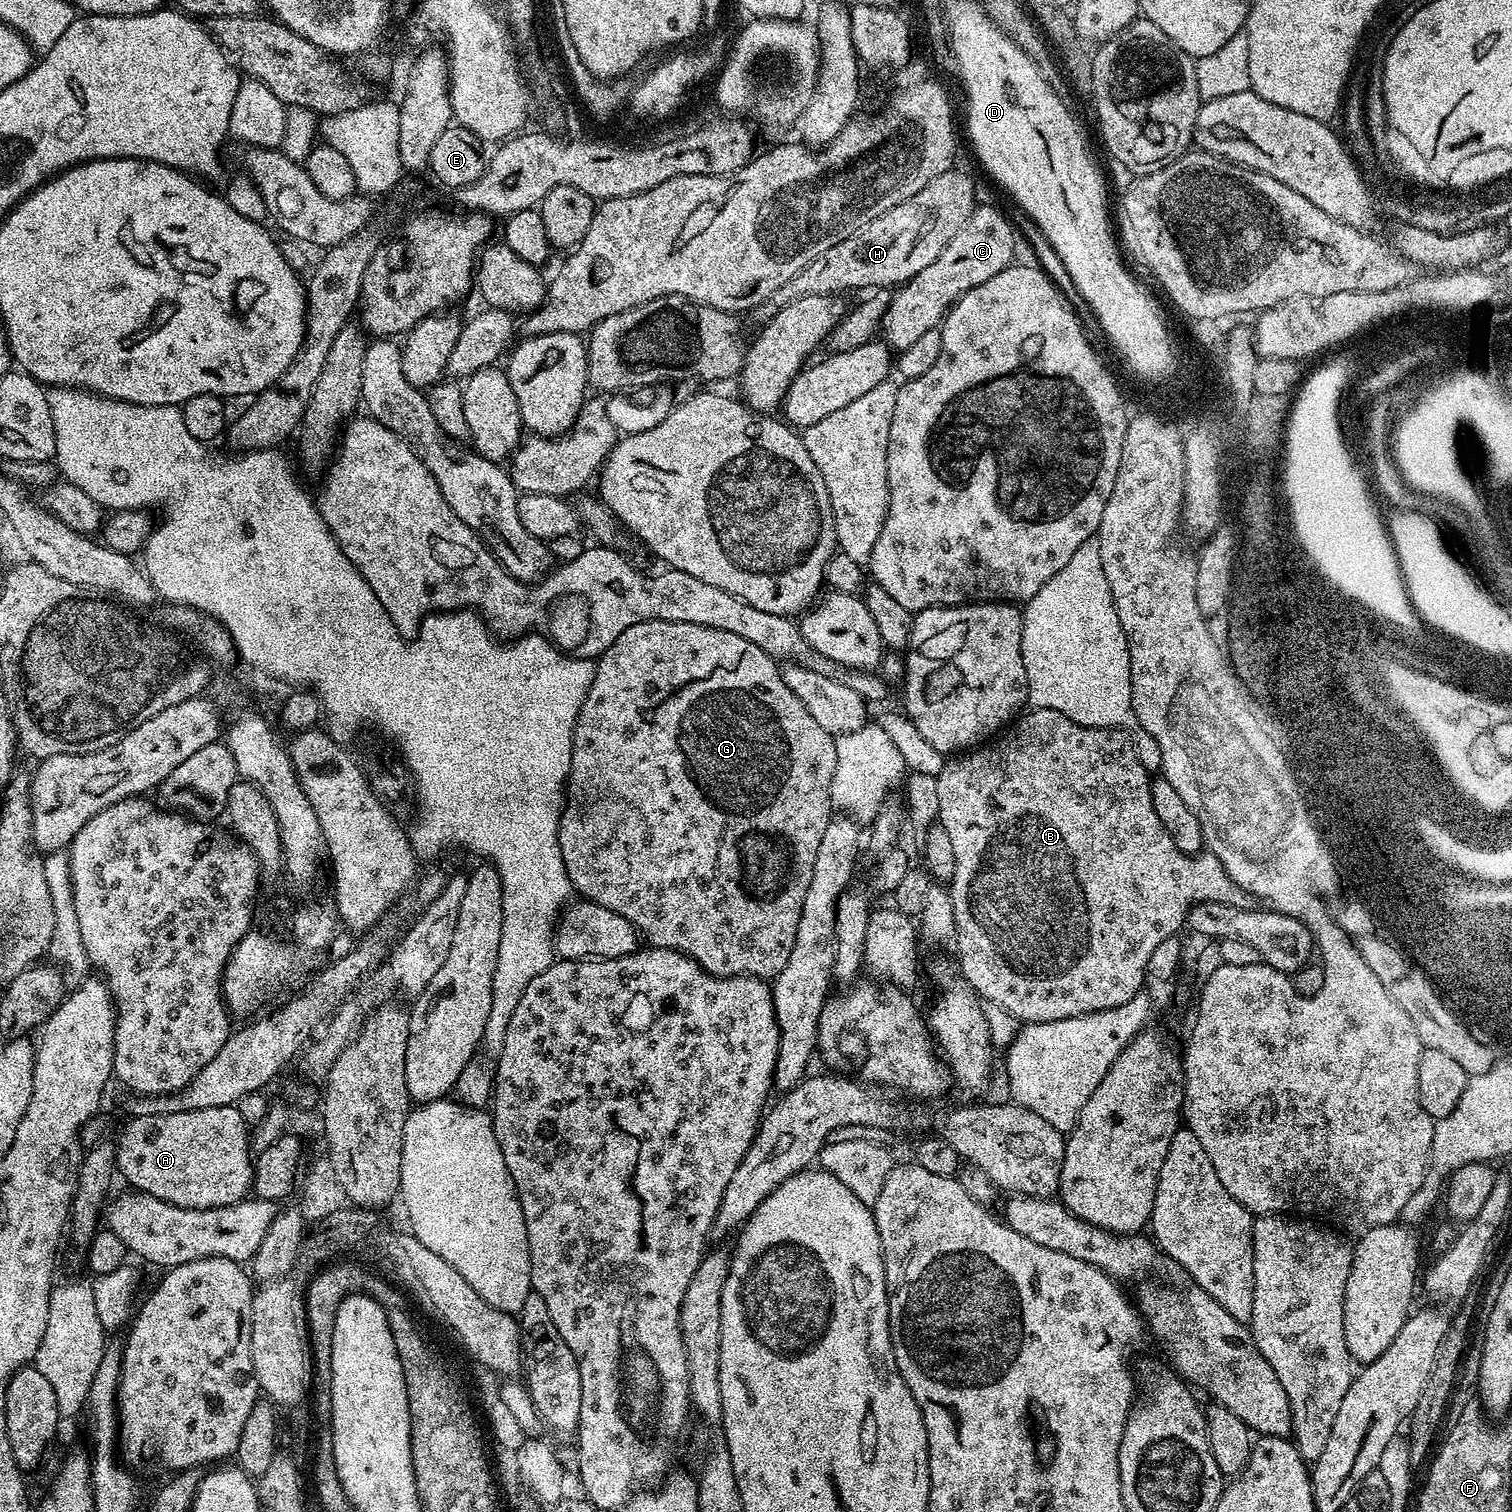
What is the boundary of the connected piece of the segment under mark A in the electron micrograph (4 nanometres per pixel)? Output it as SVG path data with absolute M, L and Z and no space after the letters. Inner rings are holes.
M233 1105L214 1106L210 1110L186 1110L182 1114L166 1114L165 1116L134 1116L127 1121L129 1124L120 1132L120 1140L116 1145L116 1166L119 1175L129 1180L131 1187L137 1192L144 1192L148 1196L158 1198L162 1202L171 1202L174 1206L183 1208L217 1208L245 1199L252 1186L252 1169L254 1167L254 1148L248 1145L248 1132L250 1126L242 1118L242 1114Z

